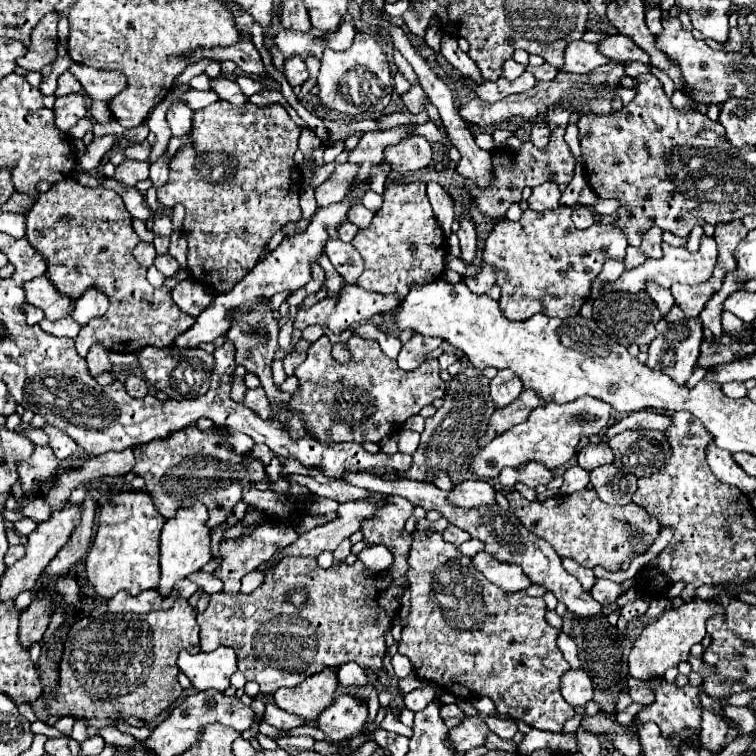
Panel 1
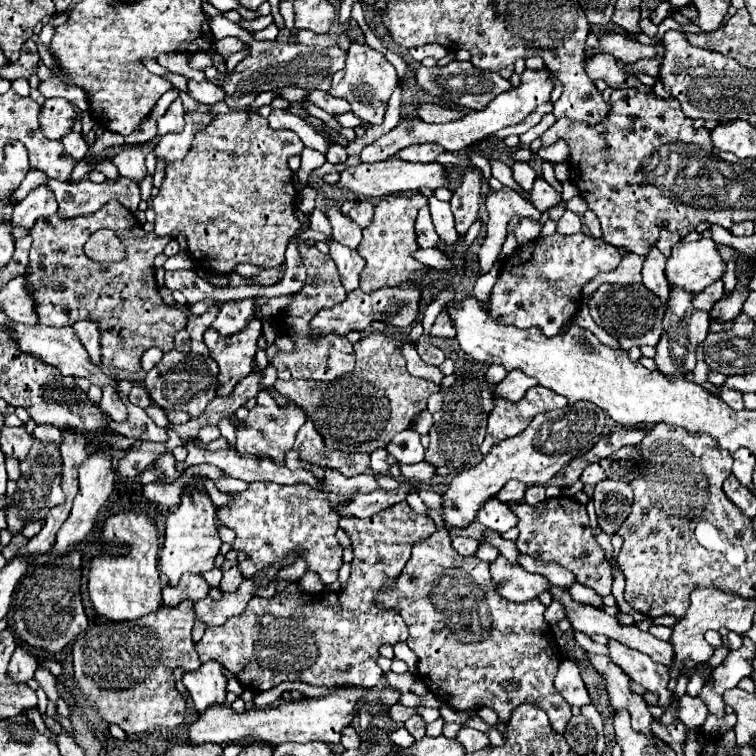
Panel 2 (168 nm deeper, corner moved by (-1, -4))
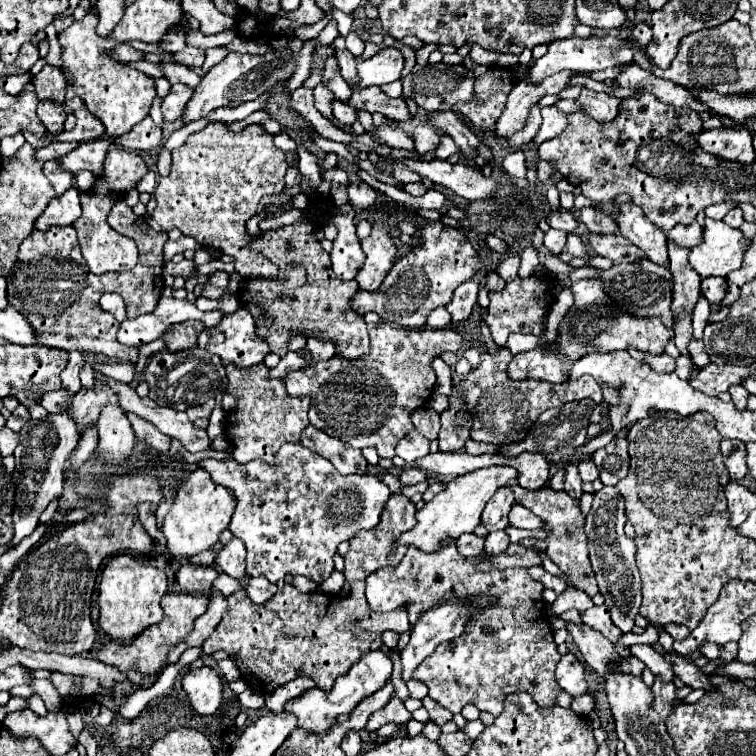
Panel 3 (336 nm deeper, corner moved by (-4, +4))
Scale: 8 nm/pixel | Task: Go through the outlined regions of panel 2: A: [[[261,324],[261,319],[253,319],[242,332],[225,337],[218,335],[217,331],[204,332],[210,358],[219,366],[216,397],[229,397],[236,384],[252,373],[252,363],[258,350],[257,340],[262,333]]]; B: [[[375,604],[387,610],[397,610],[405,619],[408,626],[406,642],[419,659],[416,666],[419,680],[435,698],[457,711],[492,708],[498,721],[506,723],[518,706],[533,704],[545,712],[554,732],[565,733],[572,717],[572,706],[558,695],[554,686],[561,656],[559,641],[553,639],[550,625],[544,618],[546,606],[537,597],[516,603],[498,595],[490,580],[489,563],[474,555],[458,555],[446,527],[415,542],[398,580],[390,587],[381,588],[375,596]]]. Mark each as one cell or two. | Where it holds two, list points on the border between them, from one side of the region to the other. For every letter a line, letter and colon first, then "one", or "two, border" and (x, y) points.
A: one
B: one

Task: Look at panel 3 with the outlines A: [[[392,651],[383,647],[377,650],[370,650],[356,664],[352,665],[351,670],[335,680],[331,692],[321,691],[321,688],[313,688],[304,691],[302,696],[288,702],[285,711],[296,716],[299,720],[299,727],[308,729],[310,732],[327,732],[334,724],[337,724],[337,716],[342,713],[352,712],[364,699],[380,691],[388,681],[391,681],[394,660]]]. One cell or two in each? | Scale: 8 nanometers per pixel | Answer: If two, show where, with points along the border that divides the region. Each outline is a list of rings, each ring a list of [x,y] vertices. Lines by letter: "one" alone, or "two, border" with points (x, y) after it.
A: one

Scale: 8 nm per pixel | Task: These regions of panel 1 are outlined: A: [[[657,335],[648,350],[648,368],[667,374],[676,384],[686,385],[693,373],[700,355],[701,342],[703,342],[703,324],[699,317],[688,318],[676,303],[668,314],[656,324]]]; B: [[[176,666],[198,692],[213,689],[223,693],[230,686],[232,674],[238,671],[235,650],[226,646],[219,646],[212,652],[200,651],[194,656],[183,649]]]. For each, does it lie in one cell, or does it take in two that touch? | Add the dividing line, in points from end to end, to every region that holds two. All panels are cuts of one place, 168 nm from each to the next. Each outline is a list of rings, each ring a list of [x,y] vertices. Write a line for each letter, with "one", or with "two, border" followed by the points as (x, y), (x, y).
A: one
B: one

